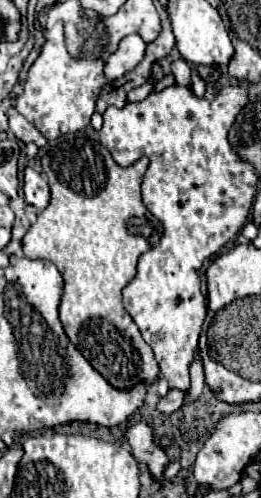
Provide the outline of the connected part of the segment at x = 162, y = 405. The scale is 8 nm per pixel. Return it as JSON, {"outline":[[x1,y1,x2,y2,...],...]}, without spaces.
{"outline":[[168,390,168,394,166,394,164,398,158,398,156,410,162,412,162,414,172,414,172,412,176,412,178,408,182,408,184,396,186,396,186,392,182,392,182,390]]}

